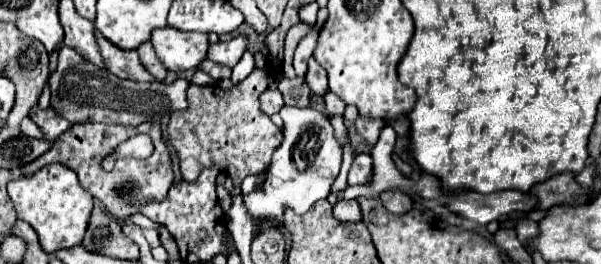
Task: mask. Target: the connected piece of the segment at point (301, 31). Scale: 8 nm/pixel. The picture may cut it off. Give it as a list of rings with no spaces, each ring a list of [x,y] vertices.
[[[298,22],[288,34],[286,34],[286,46],[284,46],[284,66],[282,66],[282,70],[284,70],[284,76],[286,78],[290,78],[290,76],[296,76],[296,72],[294,72],[294,68],[292,68],[292,54],[294,54],[294,50],[296,50],[296,46],[298,46],[298,42],[306,36],[310,32],[310,26],[304,26],[302,22]]]

